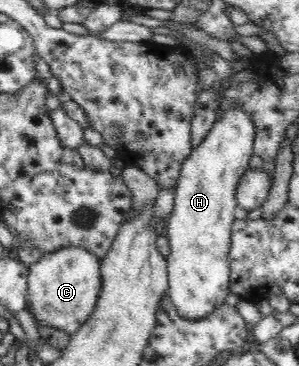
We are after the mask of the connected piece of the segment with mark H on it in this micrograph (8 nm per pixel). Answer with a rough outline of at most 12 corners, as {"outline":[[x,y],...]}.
{"outline":[[239,107],[182,164],[167,294],[204,319],[230,295],[236,191],[256,128]]}

